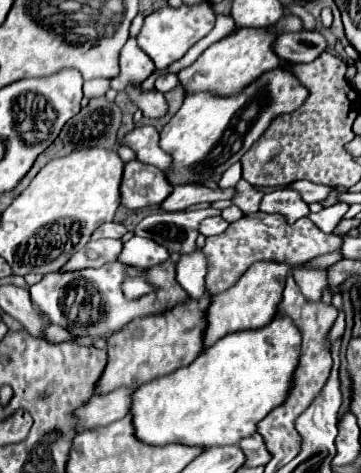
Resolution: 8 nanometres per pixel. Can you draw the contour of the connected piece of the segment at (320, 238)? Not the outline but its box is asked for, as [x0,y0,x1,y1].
[202,211,342,295]

